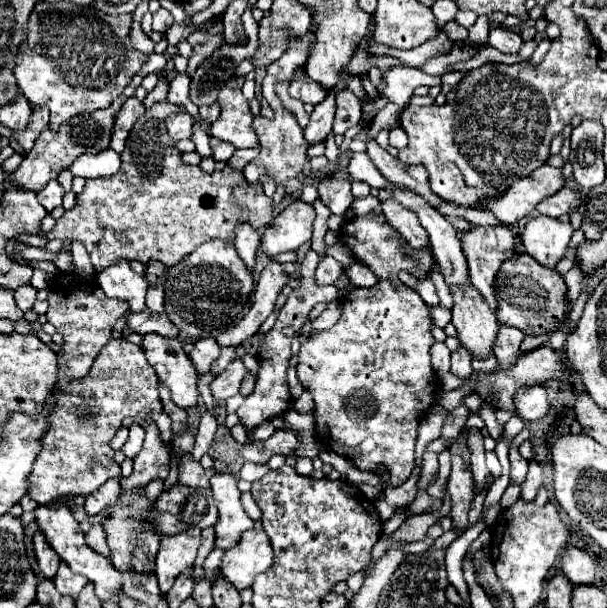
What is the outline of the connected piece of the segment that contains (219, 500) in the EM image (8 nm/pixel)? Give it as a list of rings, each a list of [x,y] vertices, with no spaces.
[[[213,474],[211,478],[211,490],[215,498],[215,506],[219,510],[219,520],[215,524],[215,546],[227,550],[241,534],[249,528],[253,528],[253,520],[245,514],[241,506],[241,492],[237,488],[237,478],[231,474]]]

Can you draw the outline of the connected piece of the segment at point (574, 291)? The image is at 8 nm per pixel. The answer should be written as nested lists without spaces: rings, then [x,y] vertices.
[[[571,268],[567,274],[565,274],[565,284],[567,284],[567,308],[571,310],[575,300],[579,298],[581,294],[581,282],[583,282],[583,276],[581,276],[581,270],[579,268]]]

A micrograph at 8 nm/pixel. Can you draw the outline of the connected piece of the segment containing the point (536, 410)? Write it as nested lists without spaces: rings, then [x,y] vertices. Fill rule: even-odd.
[[[523,386],[519,392],[515,392],[515,406],[523,420],[537,420],[543,418],[549,410],[547,402],[547,390],[545,386]]]

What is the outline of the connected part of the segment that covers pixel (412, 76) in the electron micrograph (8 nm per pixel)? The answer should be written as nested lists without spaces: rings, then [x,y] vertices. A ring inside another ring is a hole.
[[[399,64],[393,66],[389,70],[383,72],[383,82],[379,86],[379,94],[383,98],[387,98],[389,102],[397,104],[399,108],[405,108],[409,104],[409,98],[415,90],[415,86],[437,86],[441,84],[439,76],[429,76],[425,72],[421,72],[419,68],[407,66],[407,64]]]

